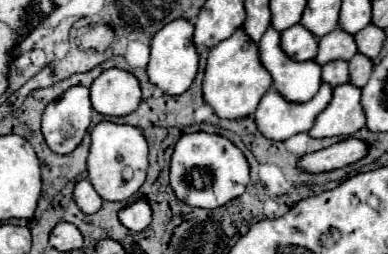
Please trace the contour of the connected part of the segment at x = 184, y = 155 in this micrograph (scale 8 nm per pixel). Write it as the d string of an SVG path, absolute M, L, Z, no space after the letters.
M184 134L174 148L170 162L170 186L178 200L190 204L192 208L214 210L226 202L238 198L248 186L250 170L244 154L226 138L218 134Z

